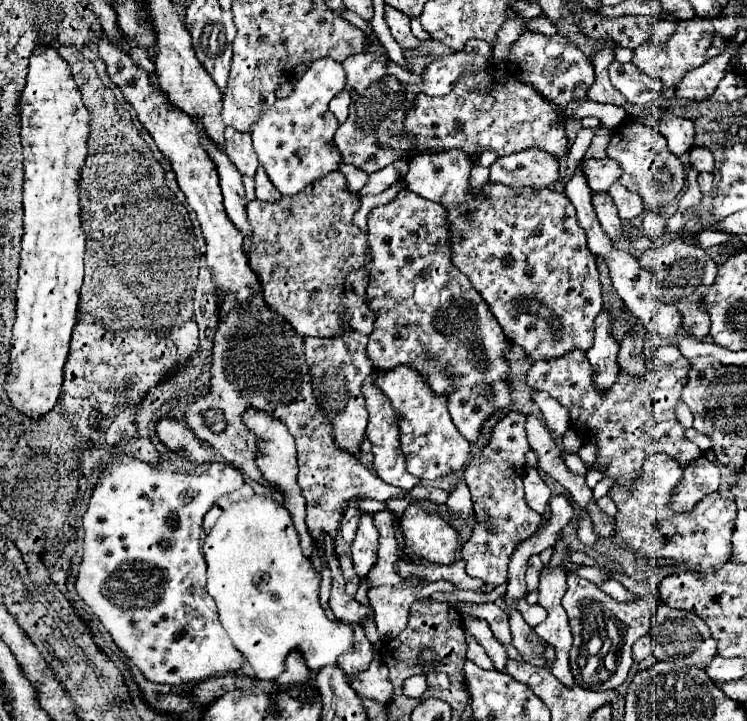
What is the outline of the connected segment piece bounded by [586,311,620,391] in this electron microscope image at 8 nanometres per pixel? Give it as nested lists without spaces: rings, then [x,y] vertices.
[[[602,311],[596,319],[596,337],[594,337],[594,347],[586,353],[588,363],[594,367],[594,379],[596,379],[596,387],[600,387],[600,391],[608,391],[616,379],[618,379],[618,363],[616,363],[616,355],[620,345],[614,341],[612,333],[610,333],[610,325],[612,319],[606,311]]]

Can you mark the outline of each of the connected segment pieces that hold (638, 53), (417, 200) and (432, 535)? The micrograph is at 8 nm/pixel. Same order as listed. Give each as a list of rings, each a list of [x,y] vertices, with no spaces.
[[[698,16],[688,20],[679,19],[676,25],[676,33],[672,35],[672,39],[668,43],[664,43],[662,47],[642,43],[640,47],[634,49],[632,63],[642,73],[646,73],[650,77],[658,77],[666,87],[674,87],[680,83],[684,73],[700,67],[706,61],[706,49],[712,45],[712,37],[714,37],[714,30],[711,22],[707,19]]]
[[[404,189],[392,203],[378,205],[368,213],[368,243],[372,249],[372,263],[368,263],[368,273],[372,275],[368,301],[376,315],[374,331],[368,341],[368,355],[374,367],[382,371],[396,365],[414,367],[426,377],[428,385],[436,393],[444,393],[448,397],[448,409],[456,429],[468,441],[478,439],[482,423],[494,411],[512,405],[506,383],[508,361],[504,357],[510,341],[504,337],[484,299],[450,261],[448,221],[444,207]]]
[[[410,503],[398,525],[404,537],[404,553],[412,557],[412,561],[418,557],[434,565],[450,563],[452,551],[458,547],[458,535],[439,515],[426,513]]]

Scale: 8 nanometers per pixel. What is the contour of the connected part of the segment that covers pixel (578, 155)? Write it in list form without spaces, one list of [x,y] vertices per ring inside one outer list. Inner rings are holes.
[[[598,127],[593,129],[582,128],[578,132],[575,141],[569,150],[567,170],[566,175],[563,178],[563,183],[567,183],[574,175],[578,163],[584,158],[584,154],[591,144],[591,141],[598,129]]]

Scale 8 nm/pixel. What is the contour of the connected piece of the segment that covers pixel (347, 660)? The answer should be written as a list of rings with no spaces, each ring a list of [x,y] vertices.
[[[350,623],[350,627],[354,631],[354,649],[348,655],[340,657],[340,667],[346,671],[346,677],[362,673],[364,667],[368,667],[374,659],[372,643],[366,639],[364,629],[358,623]]]

